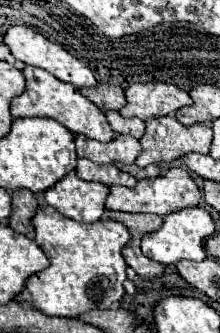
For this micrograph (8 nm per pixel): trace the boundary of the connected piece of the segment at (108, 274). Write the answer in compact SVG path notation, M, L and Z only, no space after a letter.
M54 207L40 209L32 219L36 229L36 243L50 259L50 267L32 275L26 283L26 291L32 295L32 303L44 313L54 317L80 317L92 309L110 309L124 297L126 261L122 249L130 243L130 231L112 219L100 219L100 223L78 223Z

